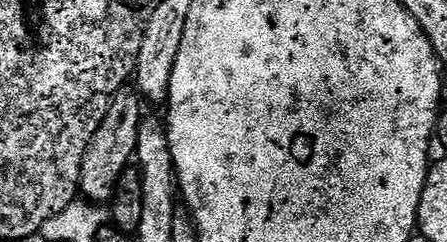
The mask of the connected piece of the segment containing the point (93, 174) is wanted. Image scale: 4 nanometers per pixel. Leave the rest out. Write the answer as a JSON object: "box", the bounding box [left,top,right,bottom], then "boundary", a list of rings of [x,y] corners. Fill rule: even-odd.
{"box":[78,87,144,205],"boundary":[[[133,87],[122,88],[112,98],[112,106],[108,106],[108,114],[104,114],[100,130],[92,134],[78,183],[81,195],[91,204],[109,205],[120,178],[131,167],[133,160],[130,159],[138,152],[138,135],[142,132],[142,106],[144,107],[144,100]]]}

